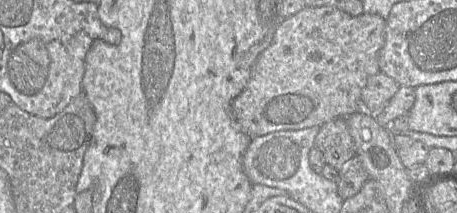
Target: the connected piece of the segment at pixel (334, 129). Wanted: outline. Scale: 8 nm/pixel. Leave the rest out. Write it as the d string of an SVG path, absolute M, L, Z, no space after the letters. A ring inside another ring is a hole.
M336 118L320 126L314 147L320 150L326 164L343 169L355 156L354 140L345 118Z

